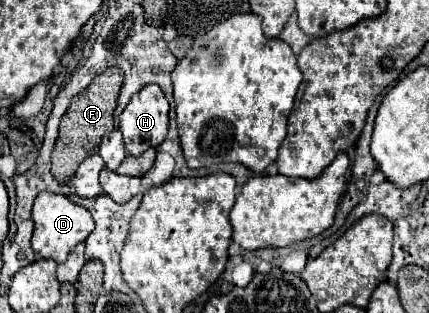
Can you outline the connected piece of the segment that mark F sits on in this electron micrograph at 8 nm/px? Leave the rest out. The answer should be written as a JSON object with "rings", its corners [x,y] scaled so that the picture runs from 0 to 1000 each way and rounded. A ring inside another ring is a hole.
{"rings":[[[259,211],[235,243],[221,243],[217,268],[207,268],[207,281],[198,281],[193,294],[184,294],[166,319],[166,339],[156,345],[152,371],[142,377],[138,441],[133,441],[128,479],[119,492],[119,511],[124,511],[119,550],[124,550],[133,581],[156,588],[170,569],[170,556],[179,550],[179,530],[207,492],[226,492],[235,441],[268,409],[263,403],[263,358],[268,358],[268,339],[273,339],[273,307],[277,307],[282,268],[287,268],[282,217]]]}

